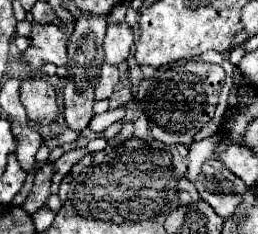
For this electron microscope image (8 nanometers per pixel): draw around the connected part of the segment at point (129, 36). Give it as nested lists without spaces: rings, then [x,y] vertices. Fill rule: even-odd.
[[[127,22],[109,24],[103,40],[105,62],[111,66],[119,66],[121,62],[125,62],[131,54],[131,44],[133,44],[133,30],[127,26]]]

